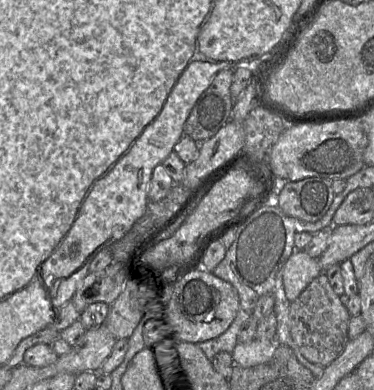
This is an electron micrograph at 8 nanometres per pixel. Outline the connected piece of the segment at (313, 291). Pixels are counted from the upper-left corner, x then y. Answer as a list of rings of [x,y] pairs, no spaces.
[[[327,275],[315,278],[290,306],[290,332],[302,355],[323,368],[329,366],[344,351],[347,343],[350,314],[341,297],[333,291]]]

